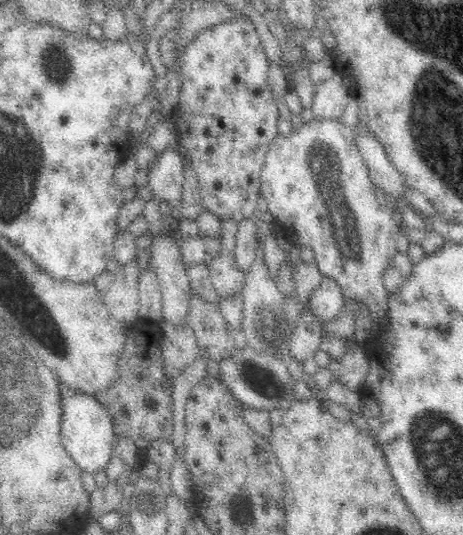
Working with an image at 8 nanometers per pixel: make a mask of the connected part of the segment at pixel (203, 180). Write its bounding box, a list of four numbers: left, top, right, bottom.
[176,20,280,223]

